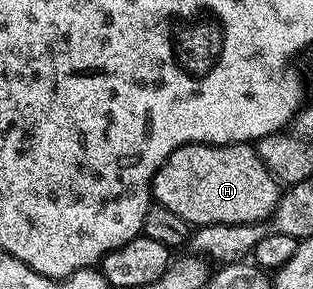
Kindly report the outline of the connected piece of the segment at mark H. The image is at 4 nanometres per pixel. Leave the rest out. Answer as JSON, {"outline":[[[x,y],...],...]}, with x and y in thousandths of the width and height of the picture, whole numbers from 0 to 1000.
{"outline":[[[594,495],[508,574],[482,616],[476,661],[492,699],[527,709],[527,723],[565,737],[565,751],[626,789],[837,772],[863,761],[879,713],[898,699],[898,637],[859,599],[859,585],[847,585],[802,495],[725,495],[712,509],[684,509],[665,495]]]}

